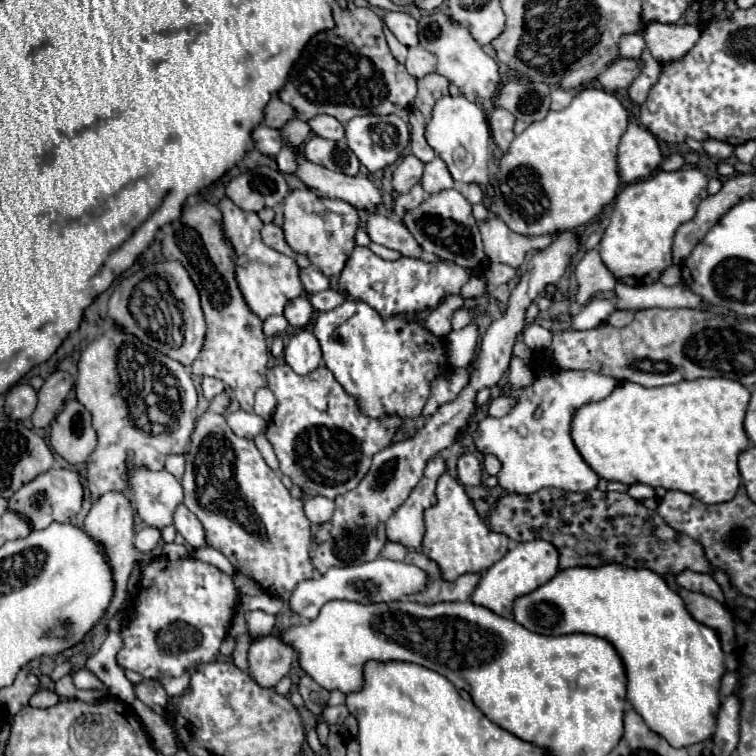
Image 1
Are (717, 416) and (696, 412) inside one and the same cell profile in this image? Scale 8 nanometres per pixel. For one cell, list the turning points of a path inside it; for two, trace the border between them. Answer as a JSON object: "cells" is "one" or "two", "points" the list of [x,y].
{"cells":"one","points":[[706,418]]}

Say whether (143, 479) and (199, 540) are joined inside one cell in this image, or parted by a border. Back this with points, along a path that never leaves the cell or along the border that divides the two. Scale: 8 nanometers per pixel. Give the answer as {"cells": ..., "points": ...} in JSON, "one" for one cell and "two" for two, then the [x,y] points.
{"cells":"two","points":[[173,525],[174,514],[176,513],[178,506],[180,506],[180,504],[183,503]]}

